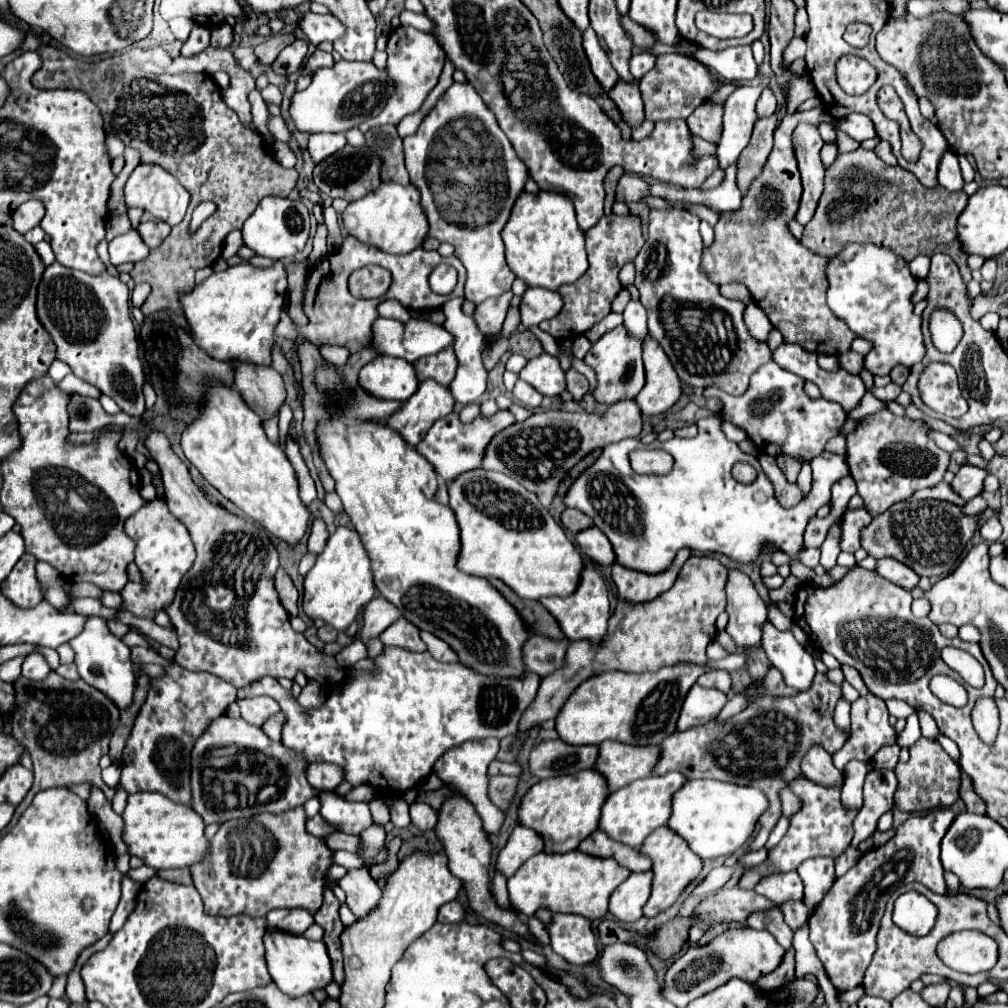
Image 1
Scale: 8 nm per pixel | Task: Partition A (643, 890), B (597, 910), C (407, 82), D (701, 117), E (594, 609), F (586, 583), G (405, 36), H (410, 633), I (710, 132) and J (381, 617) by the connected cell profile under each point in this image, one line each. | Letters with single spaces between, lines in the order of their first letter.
A
B
C G
D I
E F
H
J

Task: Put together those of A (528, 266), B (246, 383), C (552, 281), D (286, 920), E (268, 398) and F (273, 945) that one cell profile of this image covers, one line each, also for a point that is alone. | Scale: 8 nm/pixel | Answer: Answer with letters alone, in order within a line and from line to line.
A C
B E
D
F

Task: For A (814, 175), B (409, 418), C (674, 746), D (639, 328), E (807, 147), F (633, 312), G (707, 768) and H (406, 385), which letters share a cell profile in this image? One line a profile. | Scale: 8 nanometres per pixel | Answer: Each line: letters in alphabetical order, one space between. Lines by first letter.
A E
B
C G
D F
H

